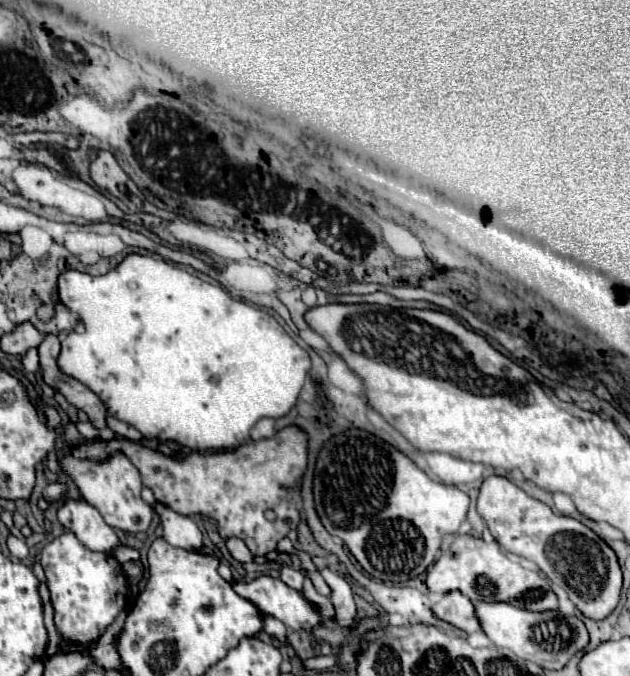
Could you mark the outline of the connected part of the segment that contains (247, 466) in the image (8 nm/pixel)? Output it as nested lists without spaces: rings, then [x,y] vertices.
[[[285,426],[273,438],[251,440],[235,452],[191,452],[181,460],[127,438],[89,440],[71,450],[73,456],[93,462],[103,462],[115,452],[123,452],[137,466],[143,486],[153,490],[157,502],[185,516],[203,514],[217,520],[223,540],[241,538],[255,556],[275,550],[277,542],[289,530],[299,528],[301,516],[297,504],[309,456],[309,436],[299,426]]]

